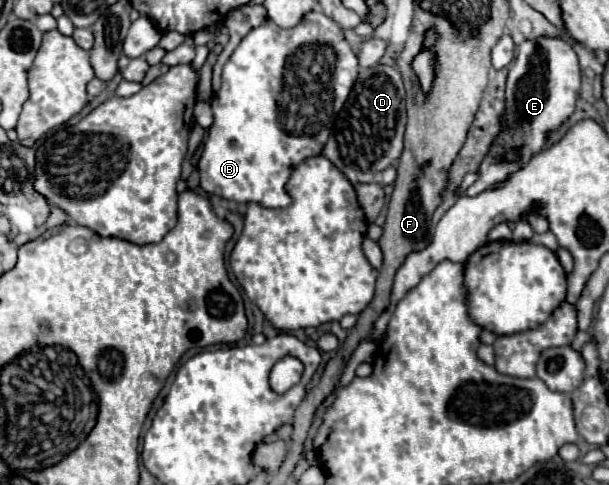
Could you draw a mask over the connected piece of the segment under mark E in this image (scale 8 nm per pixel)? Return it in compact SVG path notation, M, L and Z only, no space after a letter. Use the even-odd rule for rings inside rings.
M536 38L536 40L526 40L526 42L522 42L520 46L518 46L518 56L516 56L516 62L514 62L514 66L510 68L510 72L508 72L508 82L506 82L506 126L508 126L508 130L504 130L500 136L498 136L498 142L494 142L494 146L490 148L490 154L484 158L484 162L482 162L482 166L480 166L480 180L472 184L467 190L466 195L468 196L478 196L481 192L488 190L488 188L494 188L498 182L502 182L504 180L504 176L508 176L510 172L514 172L514 170L518 170L518 168L522 168L542 146L544 146L544 140L546 140L546 132L550 132L550 130L556 130L570 114L572 114L572 110L574 110L574 102L576 102L576 96L578 96L578 90L580 90L580 68L578 68L578 58L576 58L576 54L574 54L574 48L568 44L568 42L564 42L562 38Z

